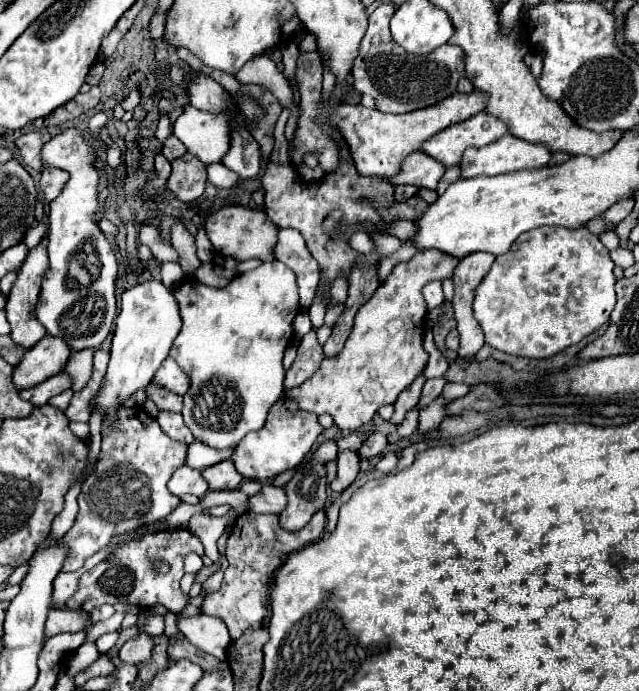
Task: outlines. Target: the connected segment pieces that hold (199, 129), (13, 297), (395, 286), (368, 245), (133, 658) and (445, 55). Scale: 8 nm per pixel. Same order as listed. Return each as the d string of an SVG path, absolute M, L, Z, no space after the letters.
M185 106L183 114L173 124L175 136L185 144L187 152L197 156L203 164L221 162L229 148L229 118L205 114L193 106Z
M41 240L35 248L31 248L29 256L25 258L23 266L19 268L17 272L17 278L11 286L11 292L9 292L9 300L7 300L7 306L5 306L5 312L7 312L7 320L11 324L11 340L23 348L31 348L33 344L37 344L43 336L45 336L45 328L37 322L33 310L35 310L35 304L37 304L37 294L41 290L41 280L43 280L43 274L45 274L45 266L47 266L47 240Z
M437 250L415 254L411 260L393 266L375 294L359 308L343 350L333 358L325 358L319 370L301 386L285 390L285 398L295 400L303 410L331 414L339 430L359 430L371 422L381 406L393 404L425 370L429 360L423 348L427 306L421 288L433 280L451 278L455 266L457 258L449 258Z
M355 232L351 238L349 238L349 246L359 252L359 254L369 254L373 252L373 242L369 238L367 232Z
M141 634L141 638L129 640L123 648L121 648L121 660L127 664L137 664L143 660L149 660L153 652L153 640L149 634Z
M379 4L369 16L369 26L361 40L359 56L353 62L353 86L361 94L375 98L377 110L381 112L413 112L419 108L433 106L457 92L457 82L463 76L465 64L461 62L461 48L443 44L427 56L415 56L405 52L393 42L389 32L389 20L393 16L393 4Z

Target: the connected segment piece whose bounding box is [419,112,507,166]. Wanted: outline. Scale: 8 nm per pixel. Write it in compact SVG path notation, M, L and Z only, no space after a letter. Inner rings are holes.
M479 112L463 122L457 122L453 126L447 126L447 130L441 130L439 134L431 136L425 144L421 144L421 152L435 158L437 162L445 166L457 166L461 160L461 154L469 146L485 146L493 140L505 136L505 124L497 122L497 118L489 118L489 114Z

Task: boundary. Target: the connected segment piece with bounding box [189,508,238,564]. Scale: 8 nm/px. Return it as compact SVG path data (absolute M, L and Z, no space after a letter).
M230 509L225 516L217 518L217 516L207 516L207 514L199 514L193 516L189 522L189 530L193 530L193 534L197 534L203 542L205 556L213 562L220 564L217 540L223 534L223 530L232 519L235 519L238 513L234 509Z

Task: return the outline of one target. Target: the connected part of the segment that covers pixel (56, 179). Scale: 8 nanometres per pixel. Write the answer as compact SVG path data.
M45 168L43 170L43 176L41 176L41 184L39 184L39 192L45 194L45 200L51 202L55 200L63 186L67 184L69 180L69 172L65 174L65 170L57 170L57 168Z

